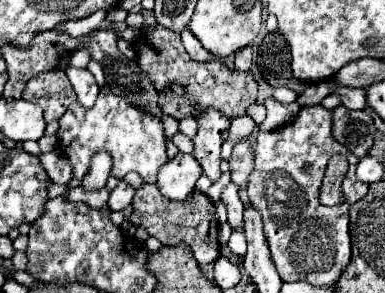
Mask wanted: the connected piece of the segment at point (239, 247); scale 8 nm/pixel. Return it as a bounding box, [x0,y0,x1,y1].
[229,232,247,260]

